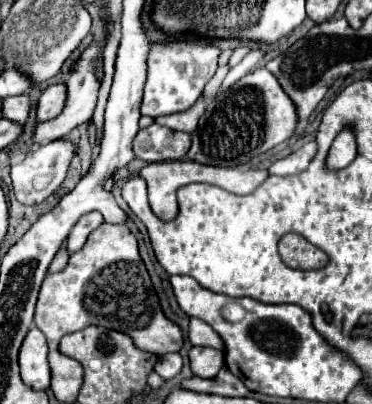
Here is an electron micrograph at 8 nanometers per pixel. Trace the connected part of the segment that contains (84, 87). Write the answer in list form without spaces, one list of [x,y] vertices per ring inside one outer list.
[[[104,25],[102,31],[98,35],[94,35],[92,43],[84,49],[84,53],[80,55],[80,59],[74,63],[74,69],[66,81],[68,85],[68,99],[66,99],[66,107],[62,111],[62,115],[58,115],[56,119],[50,119],[50,121],[44,121],[44,123],[38,123],[36,127],[36,133],[34,133],[34,143],[40,145],[40,143],[46,143],[50,139],[62,139],[66,137],[74,127],[82,125],[84,121],[92,119],[92,113],[94,113],[94,107],[96,107],[96,99],[98,99],[98,89],[100,89],[100,79],[96,77],[96,69],[98,69],[98,61],[100,61],[100,55],[110,39],[110,31],[112,31],[112,25]]]

